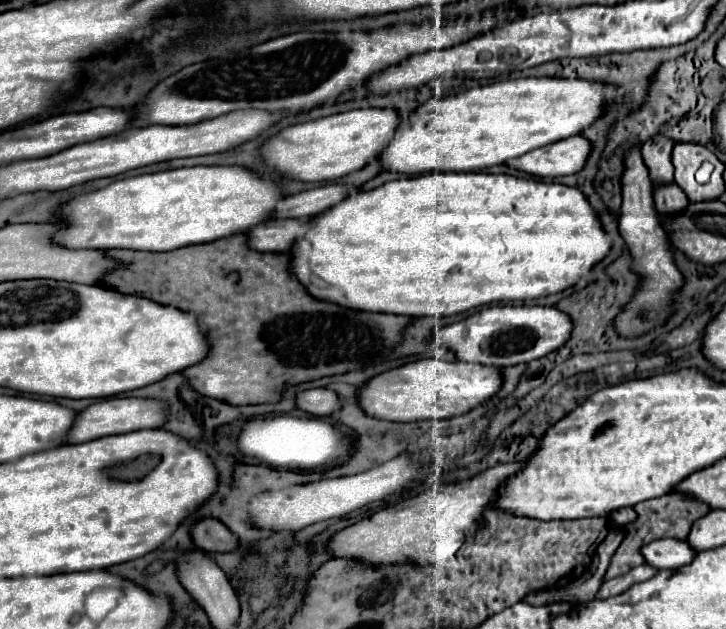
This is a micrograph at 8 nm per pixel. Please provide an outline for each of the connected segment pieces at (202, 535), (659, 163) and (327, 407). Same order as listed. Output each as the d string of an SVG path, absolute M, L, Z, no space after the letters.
M200 519L190 529L192 543L206 553L224 553L238 547L238 539L218 519Z
M664 135L650 137L642 145L642 157L644 157L646 167L650 169L652 181L672 181L674 177L674 167L670 161L672 147L674 147L672 139Z
M308 389L308 391L300 391L296 395L296 405L300 411L316 415L316 417L324 417L324 415L332 415L338 407L340 407L340 399L334 391L330 389Z

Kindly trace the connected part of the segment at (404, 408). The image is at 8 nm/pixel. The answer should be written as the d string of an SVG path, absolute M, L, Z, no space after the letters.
M420 359L368 379L364 385L358 387L358 405L368 413L368 417L386 421L448 419L468 413L472 407L484 403L500 389L500 385L502 375L496 367Z

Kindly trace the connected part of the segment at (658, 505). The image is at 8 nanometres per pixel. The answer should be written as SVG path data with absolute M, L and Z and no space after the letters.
M656 497L656 499L648 499L648 501L642 501L634 507L634 511L638 513L636 521L628 525L628 531L626 531L626 537L622 541L622 545L616 549L612 561L610 561L610 567L606 571L606 579L614 577L614 575L626 575L632 567L638 567L644 563L644 557L640 553L640 549L644 547L644 543L650 543L650 541L656 541L656 539L666 539L666 537L672 537L672 539L678 539L680 541L686 540L686 533L690 531L694 519L700 519L704 517L710 509L708 505L704 503L698 503L698 501L684 501L684 497Z

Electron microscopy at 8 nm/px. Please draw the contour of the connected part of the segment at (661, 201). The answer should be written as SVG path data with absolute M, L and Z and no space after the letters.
M672 181L666 185L654 185L654 205L658 213L674 213L672 209L684 209L688 205L686 193Z

